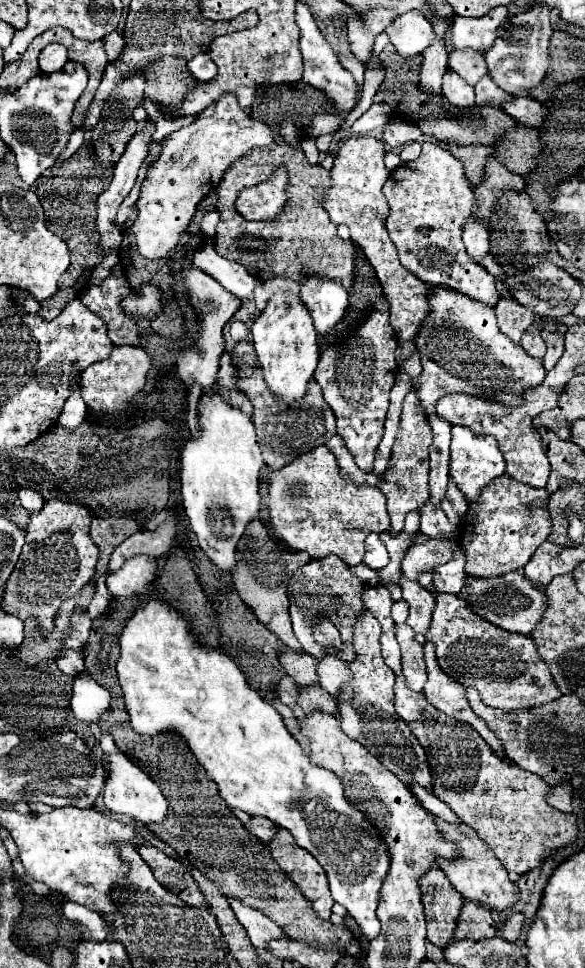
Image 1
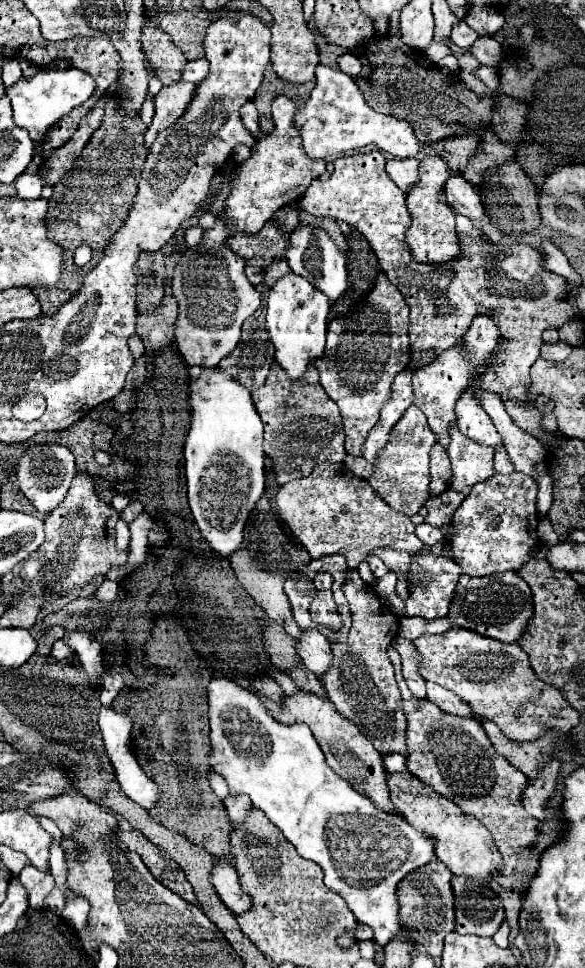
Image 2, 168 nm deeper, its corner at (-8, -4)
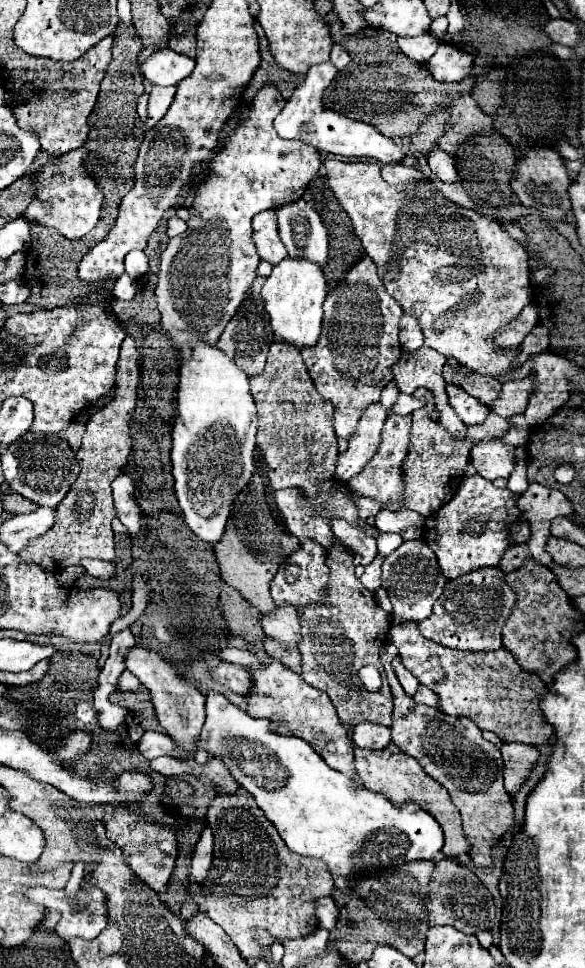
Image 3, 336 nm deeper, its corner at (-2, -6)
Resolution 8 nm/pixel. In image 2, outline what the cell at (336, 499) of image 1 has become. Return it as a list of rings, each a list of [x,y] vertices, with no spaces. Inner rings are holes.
[[[319,464],[307,478],[291,480],[277,492],[277,506],[281,518],[291,532],[301,540],[311,558],[327,554],[341,554],[347,558],[349,568],[357,568],[373,548],[391,546],[409,554],[427,550],[415,536],[415,526],[409,516],[389,508],[377,492],[371,490],[367,480],[345,472],[345,464]]]

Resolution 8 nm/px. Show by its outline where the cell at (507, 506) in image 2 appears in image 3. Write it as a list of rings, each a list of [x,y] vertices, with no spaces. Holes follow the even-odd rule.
[[[479,474],[465,478],[457,494],[425,520],[425,544],[437,554],[443,574],[453,580],[483,566],[499,566],[503,552],[511,546],[511,526],[521,518],[517,500],[521,494],[495,488]]]

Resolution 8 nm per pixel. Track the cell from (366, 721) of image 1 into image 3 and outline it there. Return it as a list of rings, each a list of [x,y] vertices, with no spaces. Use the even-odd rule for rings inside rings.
[[[341,546],[329,550],[327,566],[331,570],[327,582],[327,604],[315,608],[307,606],[299,610],[299,616],[303,618],[303,646],[299,646],[299,652],[303,656],[303,680],[331,698],[343,724],[349,724],[351,728],[355,728],[361,722],[391,726],[393,694],[385,676],[383,686],[377,692],[365,690],[359,678],[359,670],[367,664],[377,666],[379,672],[385,674],[379,660],[379,650],[389,638],[391,616],[377,604],[375,594],[367,590],[355,576],[353,558]]]

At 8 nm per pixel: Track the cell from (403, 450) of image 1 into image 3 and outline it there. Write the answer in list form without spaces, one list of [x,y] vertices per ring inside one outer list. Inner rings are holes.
[[[391,414],[385,420],[383,432],[381,432],[381,444],[377,448],[377,454],[371,458],[371,462],[349,480],[349,488],[361,496],[373,498],[375,502],[383,504],[385,510],[399,512],[403,508],[405,498],[405,484],[403,484],[403,462],[409,454],[411,444],[411,416],[399,416]]]

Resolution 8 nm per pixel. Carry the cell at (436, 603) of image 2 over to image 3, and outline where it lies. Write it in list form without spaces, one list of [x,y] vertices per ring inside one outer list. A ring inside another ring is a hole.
[[[421,540],[403,542],[391,556],[383,562],[383,588],[389,592],[389,600],[393,604],[393,620],[395,622],[421,622],[431,616],[431,608],[435,600],[443,594],[447,578],[443,578],[443,570],[437,564],[433,550],[425,546]]]

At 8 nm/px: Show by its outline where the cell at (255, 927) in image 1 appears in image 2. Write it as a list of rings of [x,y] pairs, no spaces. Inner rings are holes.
[[[213,860],[213,870],[211,870],[211,884],[221,898],[221,902],[231,908],[235,914],[243,914],[251,906],[251,898],[241,890],[235,866],[227,860]]]

